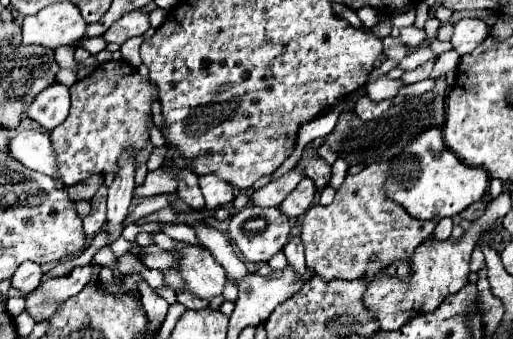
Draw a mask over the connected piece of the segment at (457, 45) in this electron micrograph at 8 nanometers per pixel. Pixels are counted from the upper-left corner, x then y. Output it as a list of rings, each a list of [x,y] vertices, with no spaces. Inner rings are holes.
[[[462,19],[454,25],[452,45],[460,55],[472,53],[488,37],[488,31],[488,25],[480,19]]]

